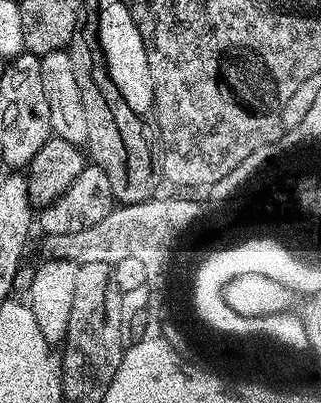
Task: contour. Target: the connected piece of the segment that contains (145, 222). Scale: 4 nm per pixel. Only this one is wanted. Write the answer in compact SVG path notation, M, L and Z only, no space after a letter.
M154 197L142 203L127 203L114 206L103 221L91 225L87 229L79 229L79 233L63 233L62 235L45 235L42 238L41 251L45 259L66 259L78 265L82 263L107 263L114 264L123 261L126 257L135 257L143 265L147 272L147 284L155 288L165 280L165 275L171 270L171 258L169 250L177 239L177 234L184 232L197 221L199 207L189 199L160 199Z

